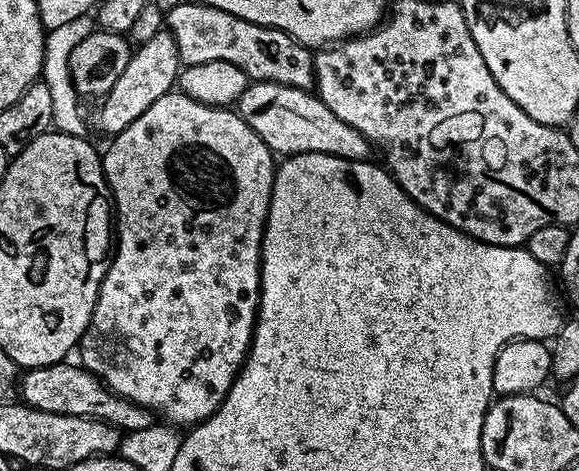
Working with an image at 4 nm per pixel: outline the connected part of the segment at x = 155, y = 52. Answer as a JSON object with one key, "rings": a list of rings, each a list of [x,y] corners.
{"rings":[[[167,28],[158,31],[158,35],[154,35],[146,43],[135,46],[132,51],[130,63],[126,63],[126,68],[122,71],[122,76],[114,83],[114,87],[110,87],[110,91],[99,102],[100,110],[96,113],[96,125],[94,121],[94,129],[100,133],[108,133],[107,135],[115,135],[121,133],[126,127],[130,127],[130,123],[134,123],[134,119],[138,119],[138,115],[142,115],[142,111],[146,111],[154,103],[158,103],[158,99],[162,99],[162,95],[173,92],[177,88],[182,62],[178,55],[178,43],[174,43],[174,35],[169,33]]]}

